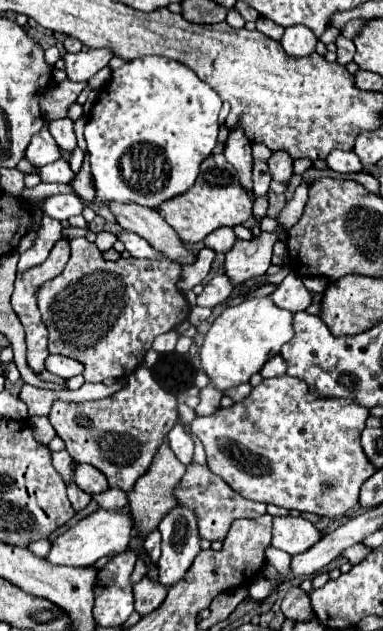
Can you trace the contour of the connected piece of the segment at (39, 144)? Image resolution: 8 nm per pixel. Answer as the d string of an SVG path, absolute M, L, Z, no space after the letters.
M47 122L45 126L31 138L31 144L27 146L27 152L25 152L25 158L41 168L45 164L51 164L55 160L61 158L61 150L57 146L57 142L53 142L53 136L49 134L49 128L47 128Z

